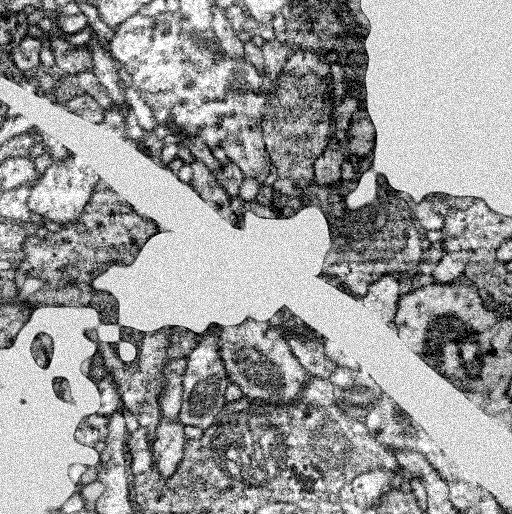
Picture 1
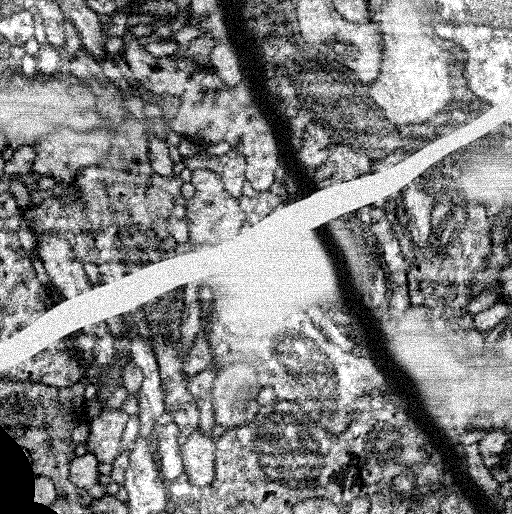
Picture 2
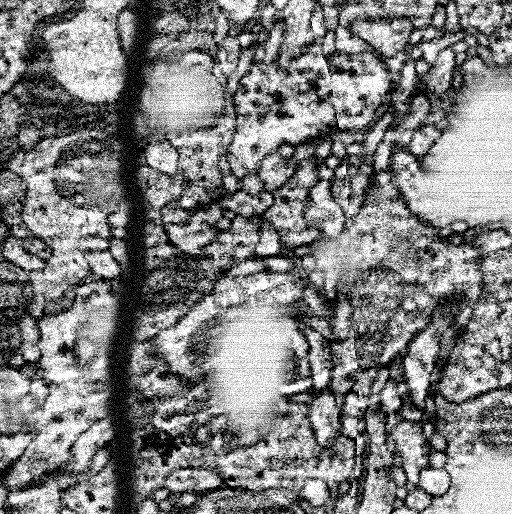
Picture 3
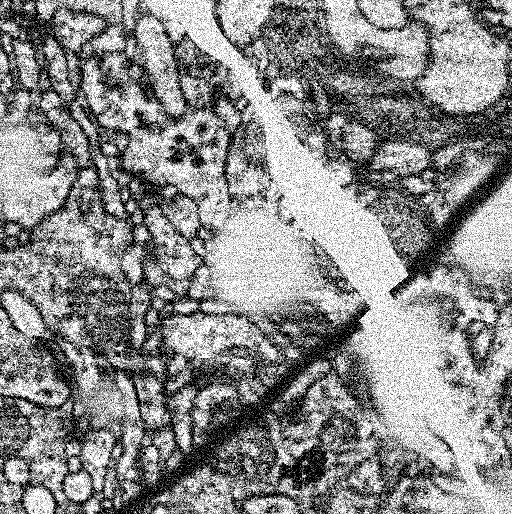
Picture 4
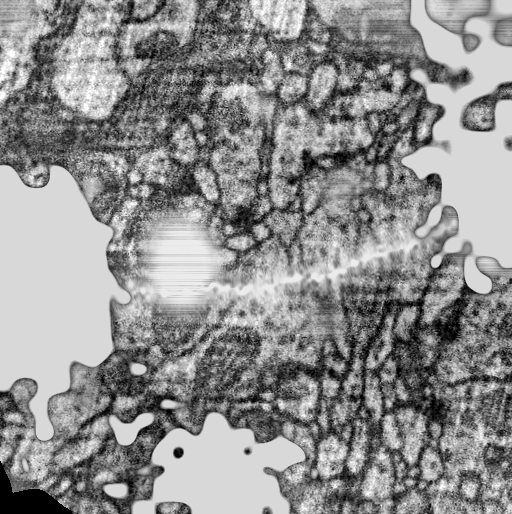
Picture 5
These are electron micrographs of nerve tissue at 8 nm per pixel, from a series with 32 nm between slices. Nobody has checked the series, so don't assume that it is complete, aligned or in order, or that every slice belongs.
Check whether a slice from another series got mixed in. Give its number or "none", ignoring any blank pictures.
none

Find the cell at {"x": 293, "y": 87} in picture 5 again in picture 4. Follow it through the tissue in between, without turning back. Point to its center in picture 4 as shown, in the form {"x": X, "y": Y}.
{"x": 197, "y": 94}

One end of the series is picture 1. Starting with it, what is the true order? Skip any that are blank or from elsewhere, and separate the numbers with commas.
1, 3, 4, 2, 5

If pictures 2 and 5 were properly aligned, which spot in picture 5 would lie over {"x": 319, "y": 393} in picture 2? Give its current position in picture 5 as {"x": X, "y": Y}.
{"x": 212, "y": 390}

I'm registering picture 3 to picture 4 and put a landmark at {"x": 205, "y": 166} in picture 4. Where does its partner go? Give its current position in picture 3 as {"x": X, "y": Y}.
{"x": 253, "y": 122}

